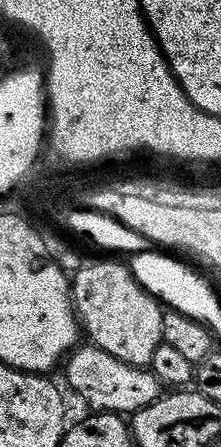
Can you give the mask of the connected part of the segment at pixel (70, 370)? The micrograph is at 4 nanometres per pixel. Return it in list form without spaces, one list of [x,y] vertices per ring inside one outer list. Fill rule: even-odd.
[[[91,343],[73,348],[63,362],[67,388],[80,393],[88,404],[89,410],[101,413],[119,413],[131,415],[136,410],[146,408],[162,396],[162,383],[151,368],[131,365]],[[81,348],[81,349],[80,349]]]

